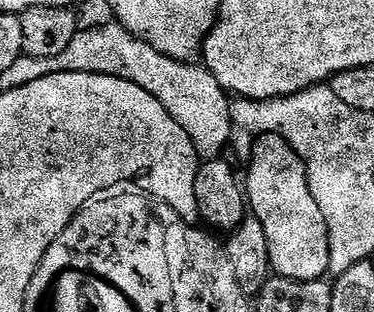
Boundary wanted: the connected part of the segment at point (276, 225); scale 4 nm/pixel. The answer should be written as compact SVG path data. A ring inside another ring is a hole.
M260 134L253 139L250 154L250 171L244 178L245 200L249 213L263 225L267 237L270 269L277 277L291 278L297 282L317 282L327 277L330 269L330 233L324 220L324 212L312 197L308 188L306 164L296 156L296 152L284 139L275 134Z

